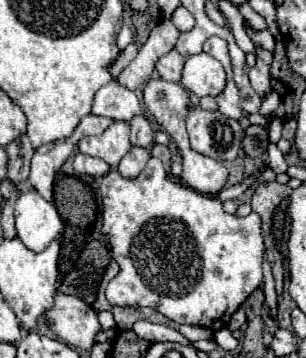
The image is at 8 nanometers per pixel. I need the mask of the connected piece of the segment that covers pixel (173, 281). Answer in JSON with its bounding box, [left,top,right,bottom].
[101,157,265,331]

